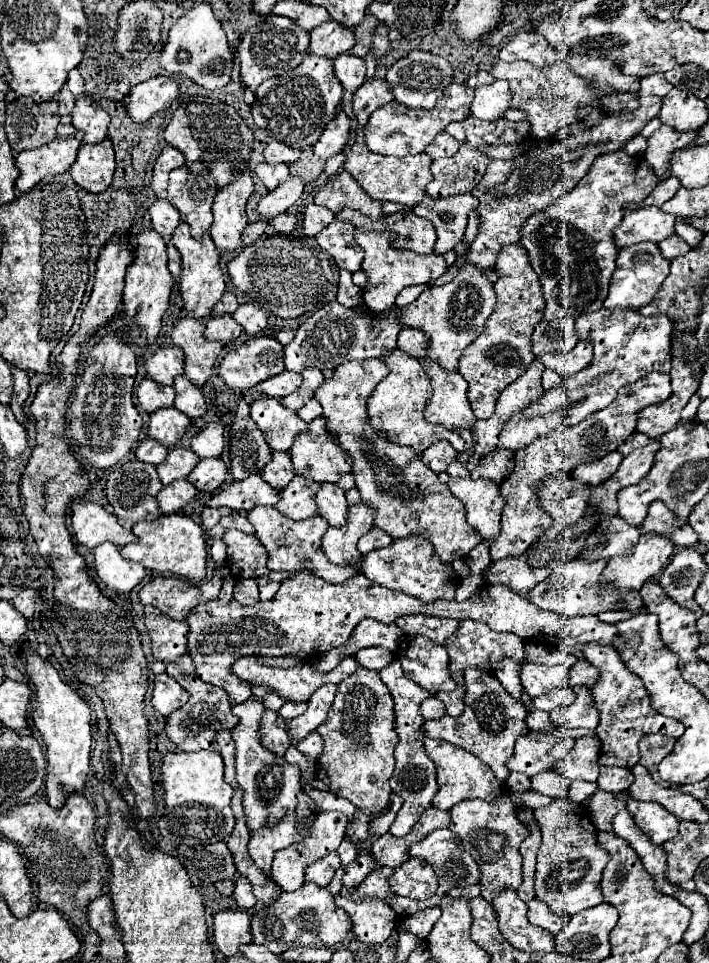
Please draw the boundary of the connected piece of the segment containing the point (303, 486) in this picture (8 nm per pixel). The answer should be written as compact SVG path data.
M294 475L294 479L280 491L280 501L274 505L274 509L296 521L316 515L314 493L318 491L318 485L320 483L316 481Z

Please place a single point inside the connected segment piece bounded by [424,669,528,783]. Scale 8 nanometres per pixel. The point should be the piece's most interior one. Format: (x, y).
(492, 721)

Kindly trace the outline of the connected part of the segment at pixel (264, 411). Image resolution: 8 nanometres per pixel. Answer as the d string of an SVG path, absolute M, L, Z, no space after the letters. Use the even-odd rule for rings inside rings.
M260 399L250 405L250 417L262 431L266 443L274 451L288 451L294 437L306 431L304 423L296 411L290 411L280 405L276 399Z

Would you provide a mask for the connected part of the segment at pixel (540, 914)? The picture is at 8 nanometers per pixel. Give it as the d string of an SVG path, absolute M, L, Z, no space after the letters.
M532 899L526 905L528 905L528 921L532 925L538 925L552 935L560 933L560 929L564 927L564 921L562 921L562 917L552 913L546 903L542 903L540 899Z

